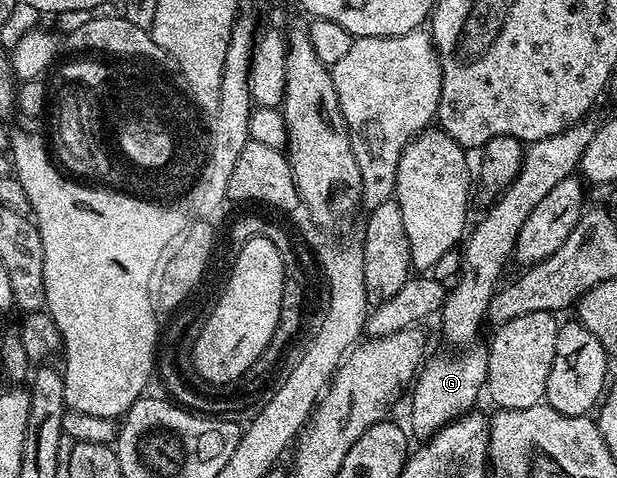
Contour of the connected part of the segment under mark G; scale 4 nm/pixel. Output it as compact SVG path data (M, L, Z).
M579 121L559 135L532 142L524 150L524 161L514 181L484 210L485 218L474 229L472 226L463 245L460 273L446 292L439 314L441 333L445 336L446 343L469 346L458 357L437 357L433 362L430 360L418 372L411 389L413 398L409 401L408 428L414 438L432 437L444 425L450 425L458 417L470 412L476 406L473 404L476 403L477 396L480 393L482 396L489 366L489 350L484 344L473 344L481 333L481 324L486 324L489 304L502 280L501 272L504 271L505 264L510 264L519 231L523 223L527 223L527 215L535 211L539 199L543 199L543 195L547 195L547 191L551 191L551 187L555 187L559 179L572 177L578 172L583 151L587 151L587 143L591 143L591 135L595 135L597 130L597 125L591 121Z

